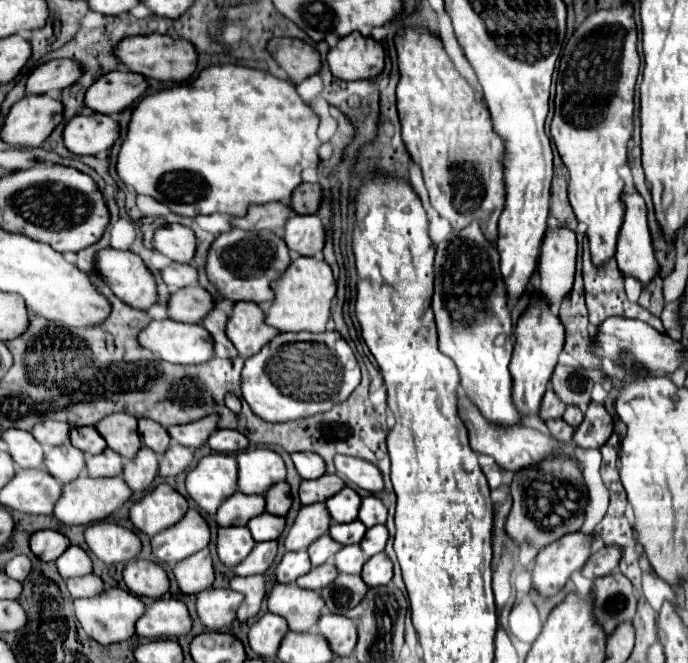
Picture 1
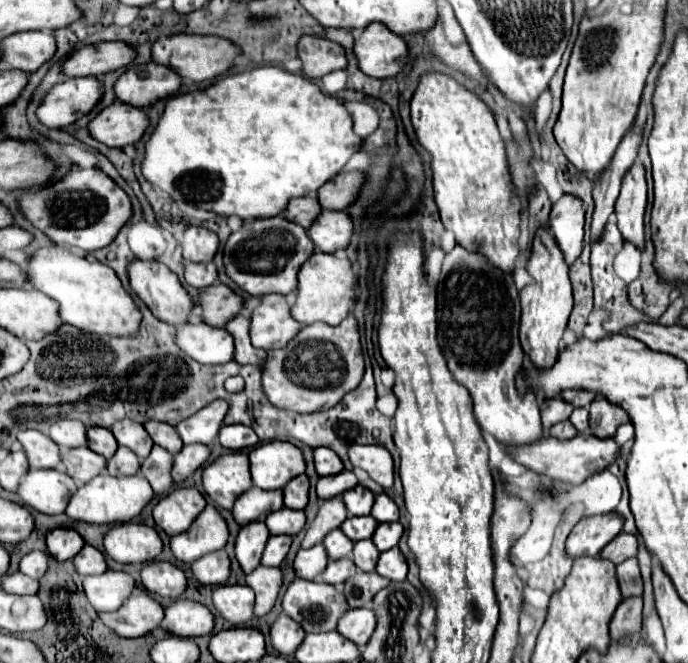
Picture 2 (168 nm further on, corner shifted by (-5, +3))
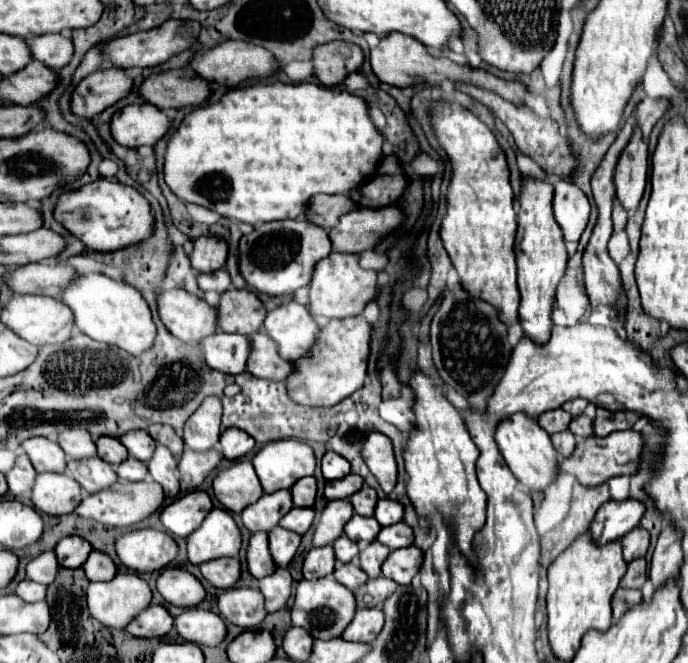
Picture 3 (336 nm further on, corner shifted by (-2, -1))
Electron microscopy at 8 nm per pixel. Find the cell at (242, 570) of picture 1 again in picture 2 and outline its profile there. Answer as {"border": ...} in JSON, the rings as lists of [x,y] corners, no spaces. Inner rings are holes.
{"border":[[[272,535],[268,539],[266,551],[262,555],[262,565],[278,567],[284,561],[284,557],[288,555],[290,545],[292,545],[292,537],[290,535]]]}

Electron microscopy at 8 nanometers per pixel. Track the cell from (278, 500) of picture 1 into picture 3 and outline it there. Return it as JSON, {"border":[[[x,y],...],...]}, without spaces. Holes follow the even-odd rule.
{"border":[[[303,477],[291,487],[291,497],[295,507],[313,507],[317,493],[317,483],[315,477]]]}

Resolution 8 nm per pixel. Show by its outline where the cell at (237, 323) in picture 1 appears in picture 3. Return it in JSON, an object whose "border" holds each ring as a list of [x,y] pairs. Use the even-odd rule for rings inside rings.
{"border":[[[287,301],[267,313],[263,327],[267,335],[277,343],[283,359],[295,359],[305,355],[315,343],[317,323],[309,315],[305,305]]]}

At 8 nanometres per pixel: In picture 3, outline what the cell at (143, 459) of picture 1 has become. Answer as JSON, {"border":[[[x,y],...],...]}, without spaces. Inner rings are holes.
{"border":[[[157,445],[151,461],[147,463],[147,469],[151,479],[163,487],[165,497],[175,499],[175,495],[179,493],[179,479],[177,479],[177,461],[171,455],[171,451],[163,445]]]}

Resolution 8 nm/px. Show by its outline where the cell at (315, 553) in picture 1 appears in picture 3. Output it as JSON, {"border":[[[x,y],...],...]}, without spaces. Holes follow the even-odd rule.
{"border":[[[341,535],[335,543],[333,543],[333,551],[335,551],[335,559],[341,563],[349,563],[353,557],[357,557],[359,547],[355,541],[347,539],[345,535]]]}

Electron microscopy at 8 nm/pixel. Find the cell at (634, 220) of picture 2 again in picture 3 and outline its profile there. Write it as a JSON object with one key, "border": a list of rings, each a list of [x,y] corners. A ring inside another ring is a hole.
{"border":[[[635,131],[629,145],[619,157],[615,169],[617,201],[627,213],[635,213],[643,197],[647,183],[647,145],[641,139],[641,133]]]}

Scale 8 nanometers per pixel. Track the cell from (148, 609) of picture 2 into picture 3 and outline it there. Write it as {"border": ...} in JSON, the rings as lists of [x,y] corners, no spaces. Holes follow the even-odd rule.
{"border":[[[151,603],[133,621],[127,623],[125,631],[135,637],[163,637],[173,627],[173,617],[163,605]]]}

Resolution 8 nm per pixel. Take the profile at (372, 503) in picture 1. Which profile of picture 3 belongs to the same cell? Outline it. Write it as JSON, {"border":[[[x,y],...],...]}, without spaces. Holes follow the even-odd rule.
{"border":[[[379,499],[375,507],[375,519],[379,525],[395,525],[403,519],[403,505],[393,501],[393,499]]]}

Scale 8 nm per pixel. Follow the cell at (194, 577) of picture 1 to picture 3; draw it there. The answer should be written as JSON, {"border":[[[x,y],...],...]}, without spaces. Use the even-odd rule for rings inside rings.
{"border":[[[223,557],[223,559],[213,559],[207,563],[199,565],[201,575],[219,589],[229,589],[237,583],[239,579],[239,561],[235,557]]]}

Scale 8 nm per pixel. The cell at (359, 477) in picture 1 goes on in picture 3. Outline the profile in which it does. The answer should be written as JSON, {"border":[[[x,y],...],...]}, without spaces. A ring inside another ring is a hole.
{"border":[[[371,433],[363,445],[361,457],[379,481],[381,489],[389,495],[397,481],[397,463],[393,457],[391,441],[381,433]]]}

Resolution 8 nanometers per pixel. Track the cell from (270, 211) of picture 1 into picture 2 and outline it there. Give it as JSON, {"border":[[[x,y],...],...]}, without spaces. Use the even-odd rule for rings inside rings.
{"border":[[[298,197],[288,203],[286,219],[302,225],[304,229],[310,229],[310,225],[316,221],[320,211],[322,211],[322,205],[318,203],[316,197]]]}

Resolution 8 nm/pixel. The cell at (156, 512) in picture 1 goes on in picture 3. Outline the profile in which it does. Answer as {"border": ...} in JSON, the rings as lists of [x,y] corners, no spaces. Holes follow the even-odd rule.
{"border":[[[191,491],[161,511],[163,527],[177,537],[189,537],[213,509],[205,491]]]}

